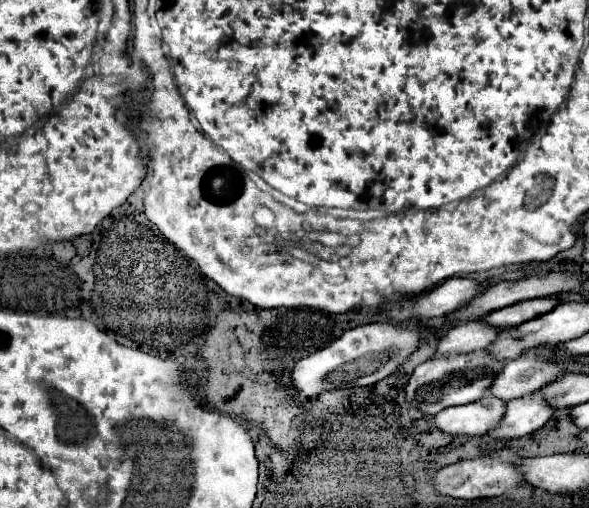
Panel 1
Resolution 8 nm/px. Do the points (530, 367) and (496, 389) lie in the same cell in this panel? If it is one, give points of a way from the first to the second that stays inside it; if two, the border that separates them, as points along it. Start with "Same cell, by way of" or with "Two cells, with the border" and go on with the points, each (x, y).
Same cell, by way of (511, 372)

